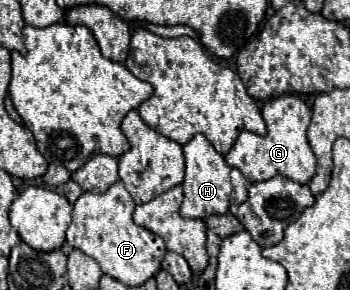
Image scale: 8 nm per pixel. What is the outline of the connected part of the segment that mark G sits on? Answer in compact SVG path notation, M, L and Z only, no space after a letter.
M280 95L264 103L262 117L268 125L268 133L260 137L256 133L242 131L230 153L224 155L226 163L236 167L250 183L268 181L274 175L282 175L296 183L308 183L316 173L316 157L306 139L306 129L312 119L310 107L298 95Z

